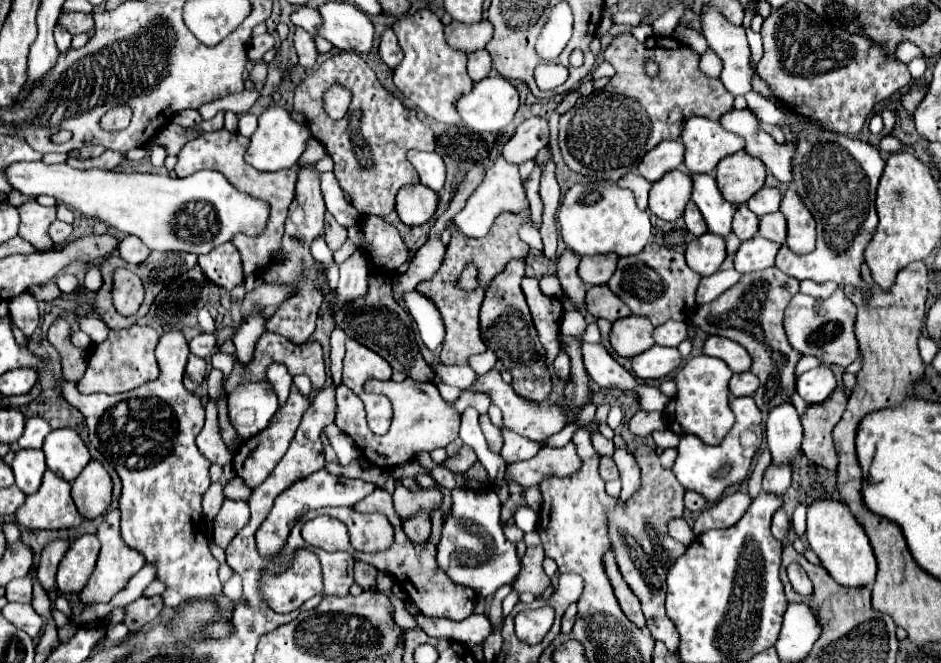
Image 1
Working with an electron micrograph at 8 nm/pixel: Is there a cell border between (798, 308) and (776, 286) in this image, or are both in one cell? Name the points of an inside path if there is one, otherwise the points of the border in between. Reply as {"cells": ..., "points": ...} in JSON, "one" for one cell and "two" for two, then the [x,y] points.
{"cells":"two","points":[[799,293],[790,300],[788,307],[785,309],[783,325],[788,342],[792,345],[792,348],[795,348],[803,355]]}

